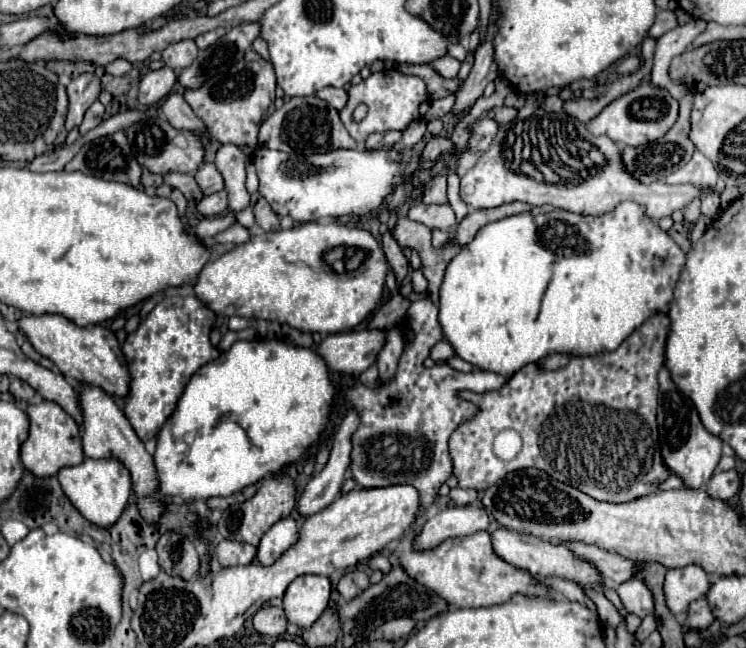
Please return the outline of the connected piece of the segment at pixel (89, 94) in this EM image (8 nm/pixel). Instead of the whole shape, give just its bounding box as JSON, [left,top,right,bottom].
[65,73,101,131]

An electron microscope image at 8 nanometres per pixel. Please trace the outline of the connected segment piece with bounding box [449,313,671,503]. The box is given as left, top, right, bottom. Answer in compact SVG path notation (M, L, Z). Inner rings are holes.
M657 313L647 319L633 335L629 335L619 349L611 353L599 353L593 357L571 357L569 365L559 371L543 371L537 365L527 365L517 371L501 389L489 393L459 391L461 399L479 405L479 413L457 427L449 439L449 453L453 459L453 475L459 479L459 487L485 491L495 485L509 471L537 467L547 471L553 479L577 487L593 499L607 503L629 503L643 495L657 491L657 485L669 479L671 471L663 467L657 441L657 373L665 363L665 341L671 321L665 313ZM503 429L513 429L523 437L523 449L513 461L501 461L495 457L491 443Z

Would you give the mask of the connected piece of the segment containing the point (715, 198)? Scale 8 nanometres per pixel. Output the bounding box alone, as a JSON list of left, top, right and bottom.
[701,193,721,219]

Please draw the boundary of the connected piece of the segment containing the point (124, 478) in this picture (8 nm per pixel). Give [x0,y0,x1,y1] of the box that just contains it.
[57,459,131,527]

